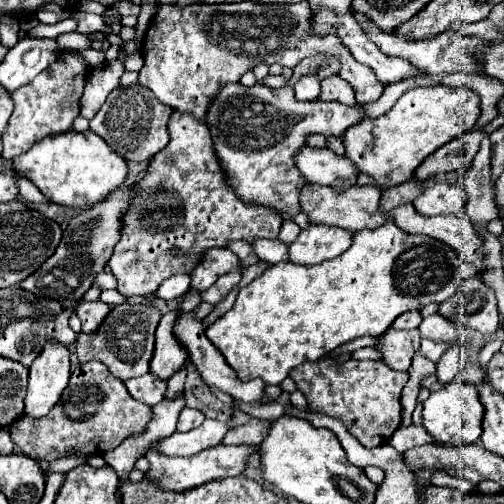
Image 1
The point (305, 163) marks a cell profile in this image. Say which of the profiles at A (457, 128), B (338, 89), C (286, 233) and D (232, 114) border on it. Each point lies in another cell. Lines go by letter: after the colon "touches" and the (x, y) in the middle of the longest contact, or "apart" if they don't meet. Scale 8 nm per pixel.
A: touches (351, 162)
B: apart
C: apart
D: touches (296, 166)

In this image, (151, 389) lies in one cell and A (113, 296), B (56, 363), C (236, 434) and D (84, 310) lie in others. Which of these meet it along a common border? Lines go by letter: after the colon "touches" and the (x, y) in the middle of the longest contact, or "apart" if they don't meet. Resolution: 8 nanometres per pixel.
A: apart
B: apart
C: apart
D: apart

